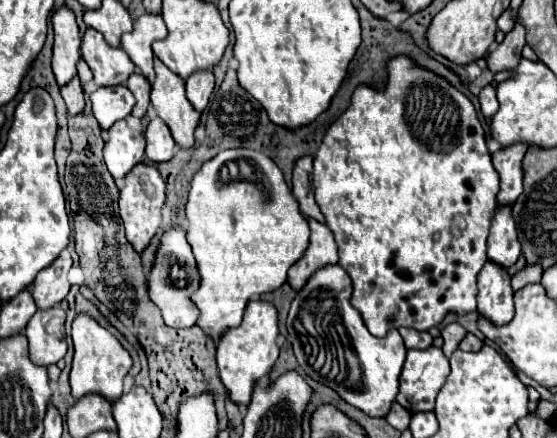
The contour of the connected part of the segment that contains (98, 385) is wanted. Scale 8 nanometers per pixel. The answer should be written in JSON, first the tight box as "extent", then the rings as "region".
{"extent":[70,314,132,402],"region":[[[78,314],[72,322],[72,340],[74,340],[74,362],[70,370],[70,388],[72,396],[78,400],[90,392],[102,394],[106,400],[114,402],[122,396],[122,380],[132,368],[132,358],[128,350],[118,342],[114,334],[102,328],[90,314]]]}

